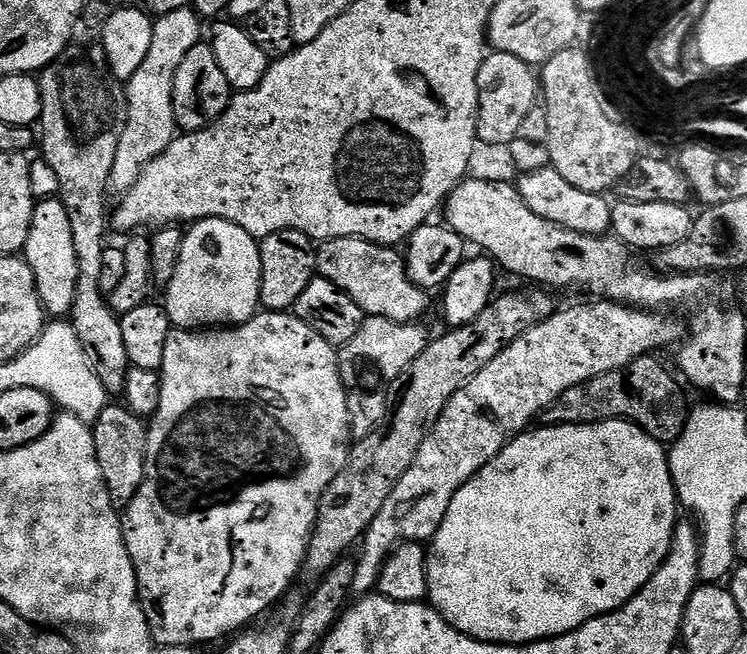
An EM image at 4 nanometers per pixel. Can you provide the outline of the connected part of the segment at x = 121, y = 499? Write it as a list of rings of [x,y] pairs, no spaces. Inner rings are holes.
[[[112,402],[106,410],[102,410],[98,422],[91,425],[91,430],[94,450],[98,458],[98,466],[102,470],[102,478],[106,482],[106,490],[113,504],[126,506],[132,501],[134,494],[138,494],[144,481],[148,424],[123,403]]]

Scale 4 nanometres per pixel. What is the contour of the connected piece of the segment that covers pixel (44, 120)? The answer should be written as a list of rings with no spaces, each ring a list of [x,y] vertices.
[[[69,46],[54,63],[47,64],[39,73],[42,114],[38,125],[38,148],[40,144],[41,150],[44,151],[41,152],[42,158],[50,162],[54,174],[58,174],[58,199],[66,206],[66,214],[70,216],[70,231],[74,234],[74,254],[78,254],[78,290],[74,294],[70,322],[78,334],[78,342],[82,342],[82,350],[86,350],[86,354],[92,360],[94,374],[98,374],[98,382],[106,386],[109,397],[120,398],[126,390],[130,365],[126,358],[126,345],[122,339],[120,317],[112,309],[102,286],[98,286],[98,281],[102,271],[102,254],[106,247],[104,235],[110,232],[110,174],[114,170],[114,154],[118,154],[124,117],[128,115],[128,94],[125,85],[112,73],[103,48],[76,47]]]

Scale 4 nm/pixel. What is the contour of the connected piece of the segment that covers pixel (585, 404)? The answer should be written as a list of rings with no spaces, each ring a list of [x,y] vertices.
[[[652,354],[643,356],[622,366],[622,370],[610,370],[610,374],[602,374],[598,378],[587,380],[585,384],[566,390],[566,394],[557,398],[543,413],[543,423],[551,426],[553,424],[600,424],[603,420],[625,420],[638,426],[643,432],[659,440],[661,444],[671,445],[672,441],[677,440],[682,434],[684,424],[688,421],[689,409],[684,408],[681,381],[679,379],[676,381],[654,357],[655,355]]]

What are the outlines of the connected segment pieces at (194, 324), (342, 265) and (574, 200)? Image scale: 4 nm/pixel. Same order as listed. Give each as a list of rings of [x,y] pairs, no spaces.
[[[210,218],[195,221],[185,231],[182,254],[178,258],[178,266],[174,270],[174,278],[168,283],[166,289],[168,317],[176,328],[189,330],[212,330],[217,326],[244,324],[257,315],[260,308],[261,282],[262,262],[257,237],[246,234],[246,230],[242,230],[242,226],[229,220]]]
[[[334,238],[325,240],[316,250],[316,270],[319,279],[334,282],[363,310],[365,316],[392,320],[395,324],[410,324],[421,319],[422,290],[408,276],[408,266],[395,247],[375,244],[369,240]]]
[[[552,167],[537,172],[525,172],[519,177],[518,187],[522,202],[538,214],[538,218],[546,218],[546,222],[554,222],[566,230],[572,230],[583,236],[607,236],[612,230],[612,204],[601,193],[578,190],[578,186],[570,186],[562,174]]]

